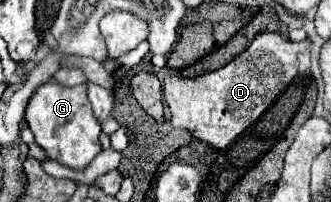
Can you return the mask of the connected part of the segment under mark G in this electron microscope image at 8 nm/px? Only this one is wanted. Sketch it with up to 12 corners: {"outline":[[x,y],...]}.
{"outline":[[41,85],[25,121],[47,157],[83,171],[101,123],[83,85]]}

